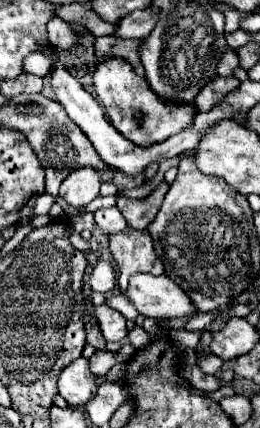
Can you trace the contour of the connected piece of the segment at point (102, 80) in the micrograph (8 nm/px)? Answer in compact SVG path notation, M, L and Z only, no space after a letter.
M112 57L112 59L102 59L94 61L94 73L92 73L92 83L96 91L96 99L106 107L106 115L110 123L134 145L138 147L150 147L154 143L162 143L168 137L188 129L194 123L194 117L198 113L194 103L174 103L150 87L146 77L138 77L132 69L132 65L122 59L122 57Z

